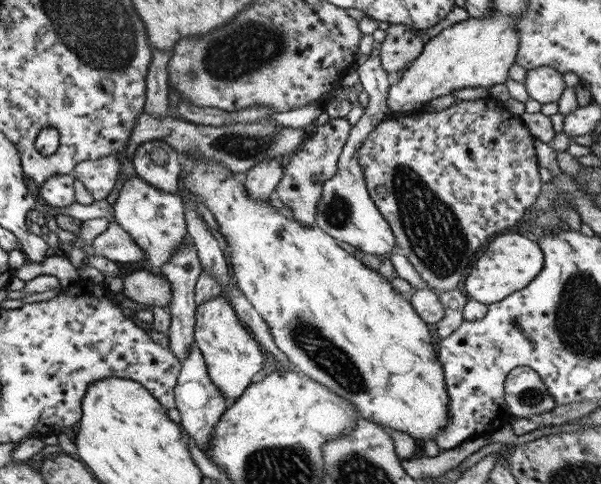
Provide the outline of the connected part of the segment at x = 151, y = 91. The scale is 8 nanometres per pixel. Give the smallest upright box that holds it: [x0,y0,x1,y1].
[144,49,172,118]

